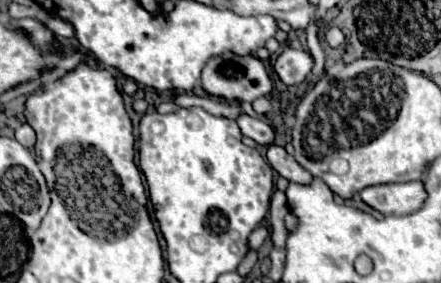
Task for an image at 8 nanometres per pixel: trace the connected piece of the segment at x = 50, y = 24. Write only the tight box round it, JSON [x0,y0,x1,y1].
[46,16,75,39]

